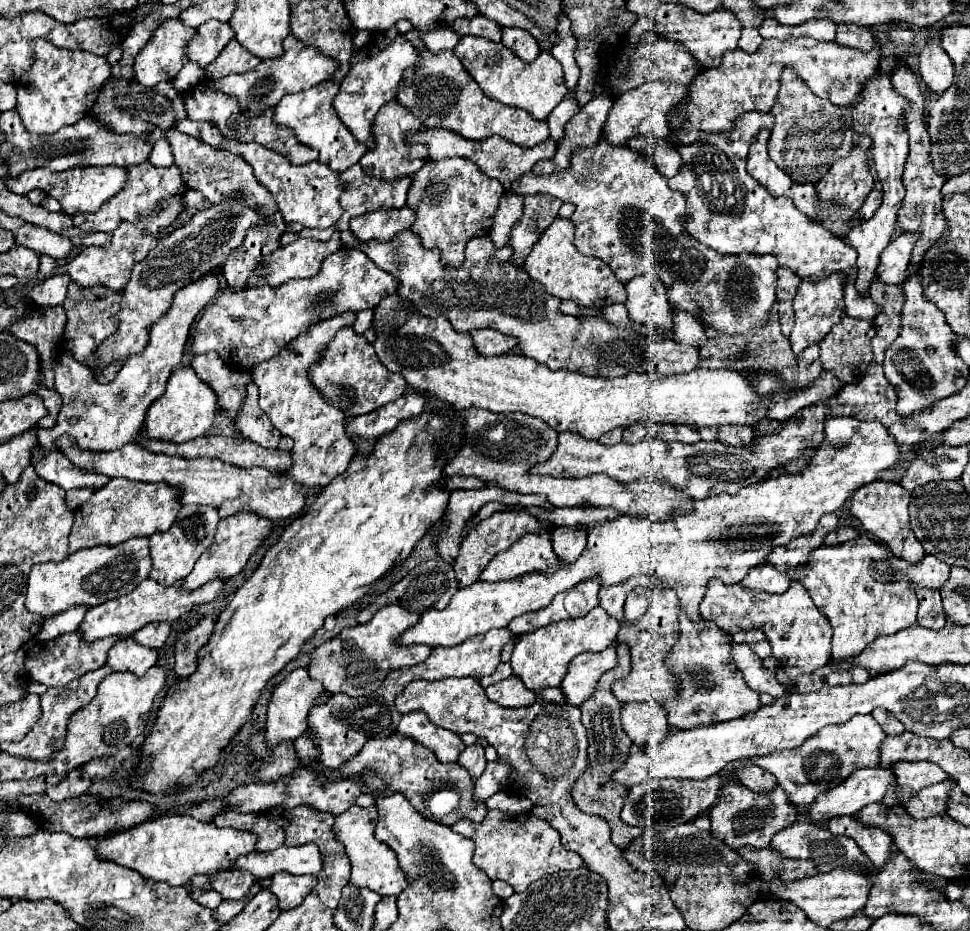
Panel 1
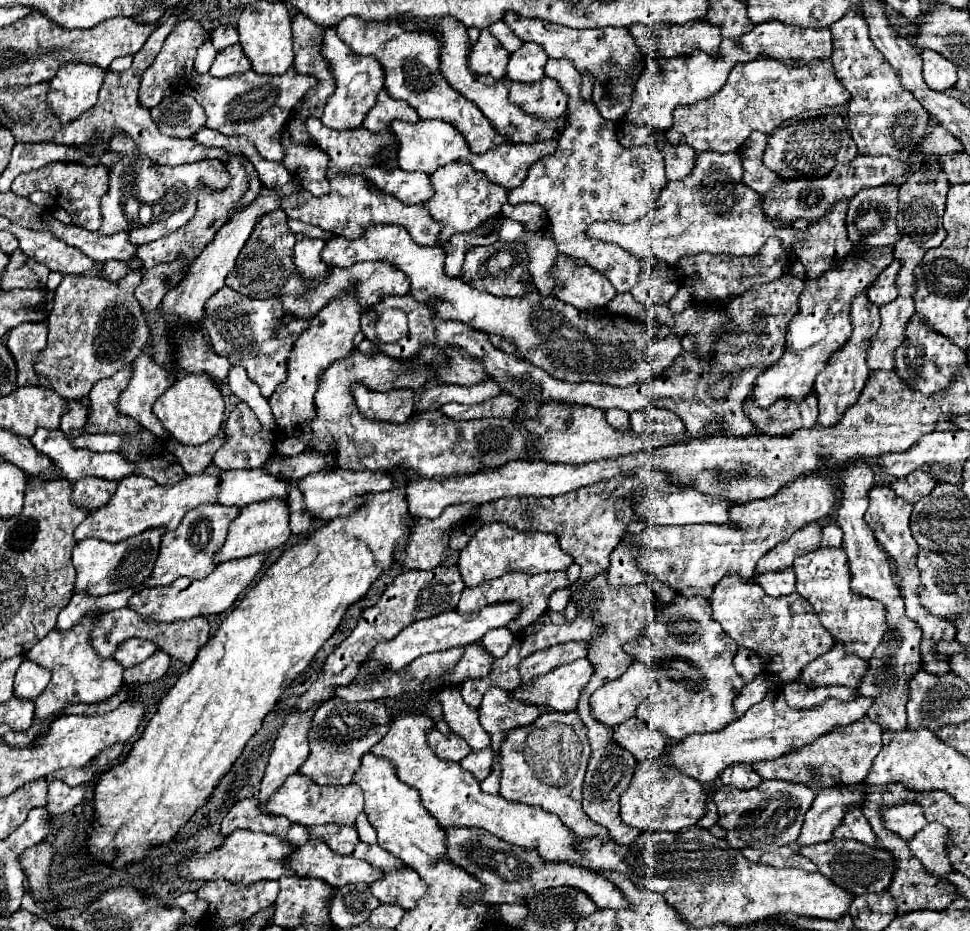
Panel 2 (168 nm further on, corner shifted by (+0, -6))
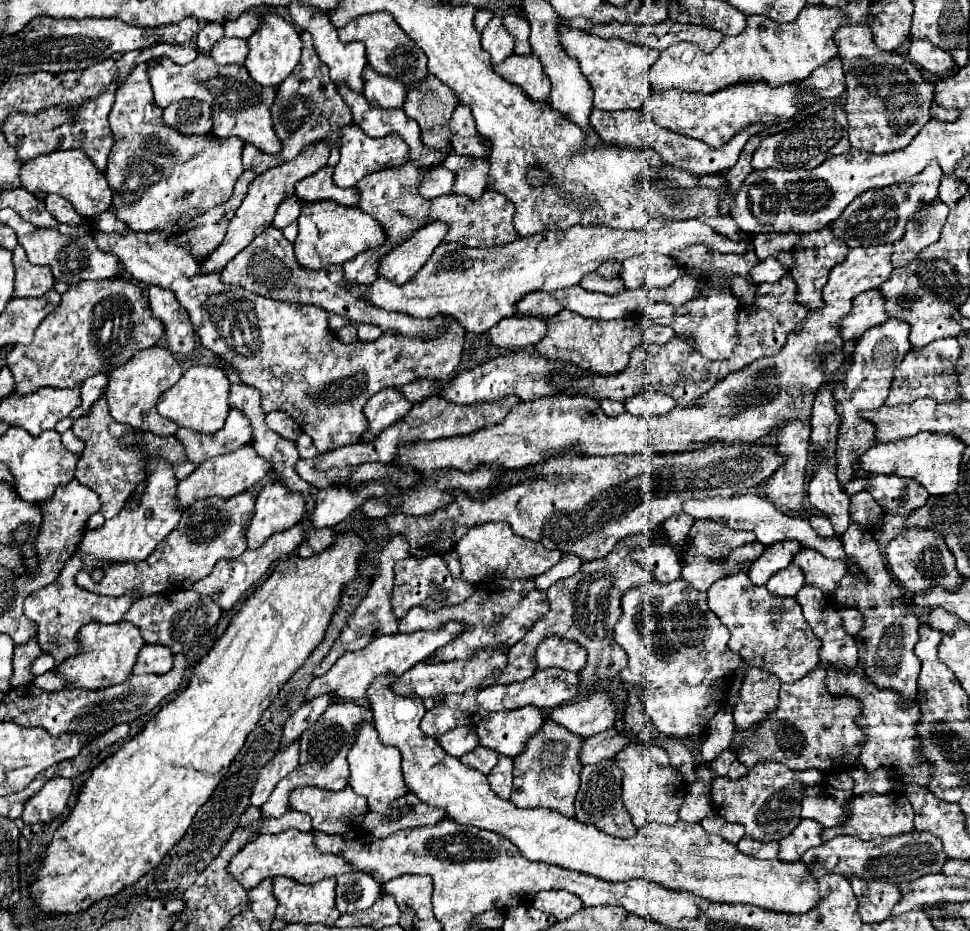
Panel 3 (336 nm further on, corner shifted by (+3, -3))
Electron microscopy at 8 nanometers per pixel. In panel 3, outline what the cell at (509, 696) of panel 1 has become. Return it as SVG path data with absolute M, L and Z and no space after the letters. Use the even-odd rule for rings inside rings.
M532 705L504 713L488 713L488 717L478 721L476 735L480 745L514 757L526 747L526 741L532 737L532 733L540 729L542 721L542 711Z

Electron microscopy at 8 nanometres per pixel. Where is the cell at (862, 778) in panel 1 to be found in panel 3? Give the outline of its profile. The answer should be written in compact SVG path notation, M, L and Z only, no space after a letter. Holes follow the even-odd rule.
M802 819L796 829L780 841L780 861L798 861L804 851L822 845L822 825Z

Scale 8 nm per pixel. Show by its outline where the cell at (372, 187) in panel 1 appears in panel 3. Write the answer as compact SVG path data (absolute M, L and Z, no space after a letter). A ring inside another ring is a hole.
M432 167L424 173L424 181L420 181L420 195L428 199L446 195L448 191L452 191L452 181L454 181L452 171L444 167Z

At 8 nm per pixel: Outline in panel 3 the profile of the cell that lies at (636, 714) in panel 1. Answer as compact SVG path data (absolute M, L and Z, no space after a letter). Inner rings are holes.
M614 727L606 729L604 733L596 733L584 741L580 761L584 765L590 765L608 757L616 757L616 753L620 753L620 749L624 749L624 745L630 745L630 743L632 739L626 733L620 733Z

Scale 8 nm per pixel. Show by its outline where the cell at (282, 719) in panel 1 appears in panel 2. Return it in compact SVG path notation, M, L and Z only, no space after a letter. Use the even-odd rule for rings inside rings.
M293 710L275 744L273 744L273 752L261 782L261 790L259 790L259 804L265 804L267 798L279 788L279 784L283 784L287 780L287 776L295 774L301 764L307 760L309 754L309 744L307 744L307 734L311 728L311 720L313 720L315 710L299 714L297 710Z

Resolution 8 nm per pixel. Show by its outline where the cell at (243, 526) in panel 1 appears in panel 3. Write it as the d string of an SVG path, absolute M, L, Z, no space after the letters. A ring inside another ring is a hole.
M282 483L266 485L258 497L254 515L246 527L246 545L256 549L266 543L274 533L282 533L294 527L304 515L304 499L298 493L290 493Z

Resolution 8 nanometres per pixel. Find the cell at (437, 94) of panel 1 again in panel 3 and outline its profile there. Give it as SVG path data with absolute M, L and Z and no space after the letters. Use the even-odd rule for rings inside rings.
M368 13L368 15L360 15L360 17L356 17L356 21L350 21L350 25L340 27L338 29L338 37L344 43L348 43L348 41L362 41L366 45L368 65L376 73L380 73L380 75L388 75L392 79L402 81L406 89L424 83L424 79L428 75L424 51L396 25L396 21L392 19L390 13ZM410 77L416 83L410 83Z

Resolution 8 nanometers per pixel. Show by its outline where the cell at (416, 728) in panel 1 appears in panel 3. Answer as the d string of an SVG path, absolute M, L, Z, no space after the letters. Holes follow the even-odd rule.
M464 725L456 727L444 735L438 737L438 745L452 757L462 757L468 751L474 751L478 747L478 737L476 737L476 727L474 725Z

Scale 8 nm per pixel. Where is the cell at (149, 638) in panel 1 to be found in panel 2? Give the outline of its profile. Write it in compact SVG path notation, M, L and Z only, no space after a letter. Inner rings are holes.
M129 638L125 644L119 644L113 658L125 666L125 668L131 668L131 666L137 666L139 662L143 662L147 656L151 656L153 652L157 650L157 644L151 644L143 638Z

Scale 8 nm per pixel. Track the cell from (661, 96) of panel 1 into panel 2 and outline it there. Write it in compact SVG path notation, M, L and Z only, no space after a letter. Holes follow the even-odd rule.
M769 20L757 24L751 32L743 34L739 40L723 40L719 52L709 56L701 50L691 54L675 56L675 58L659 58L649 60L633 94L633 104L627 110L625 118L635 124L649 124L661 132L671 128L673 108L677 104L695 104L697 100L709 98L717 94L731 68L739 62L749 62L757 58L775 58L781 62L797 62L797 64L811 64L817 60L831 60L831 32L829 28L801 28L801 26L785 26L781 22Z

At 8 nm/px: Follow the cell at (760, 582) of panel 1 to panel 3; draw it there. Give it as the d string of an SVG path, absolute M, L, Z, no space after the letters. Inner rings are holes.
M788 565L786 569L782 569L780 573L774 573L768 583L766 589L772 595L780 595L780 597L796 597L796 593L800 591L800 587L804 585L804 575L800 571L798 565Z

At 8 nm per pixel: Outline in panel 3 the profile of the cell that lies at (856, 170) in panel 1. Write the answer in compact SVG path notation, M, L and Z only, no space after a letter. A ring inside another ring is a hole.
M820 229L820 233L800 233L798 241L792 249L794 255L794 265L790 275L794 277L796 285L798 285L798 297L796 301L804 303L808 309L818 309L822 305L822 287L826 285L828 273L834 265L842 263L844 257L848 253L848 247L844 245L844 241L840 241L838 237L832 235L832 229Z

